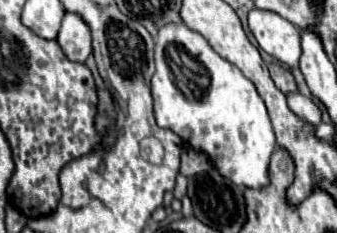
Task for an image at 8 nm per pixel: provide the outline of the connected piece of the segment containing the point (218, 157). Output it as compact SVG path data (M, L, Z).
M168 24L158 30L152 96L158 126L176 132L184 140L184 146L206 152L222 176L230 178L242 188L268 186L268 162L276 150L276 136L262 98L258 96L254 84L232 62L216 54L210 44L186 24Z

